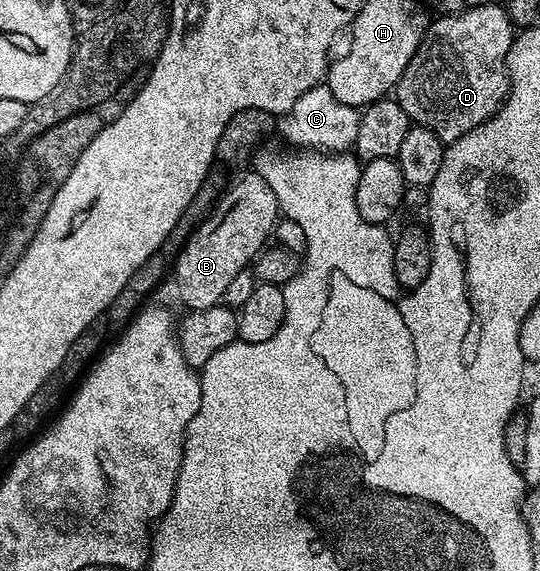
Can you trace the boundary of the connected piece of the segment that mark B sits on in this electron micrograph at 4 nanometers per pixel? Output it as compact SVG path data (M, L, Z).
M253 172L250 178L241 178L237 183L234 181L176 255L177 294L182 304L189 306L185 308L190 311L206 310L218 305L225 297L227 284L231 284L239 272L246 270L270 241L278 221L275 192L267 180Z

